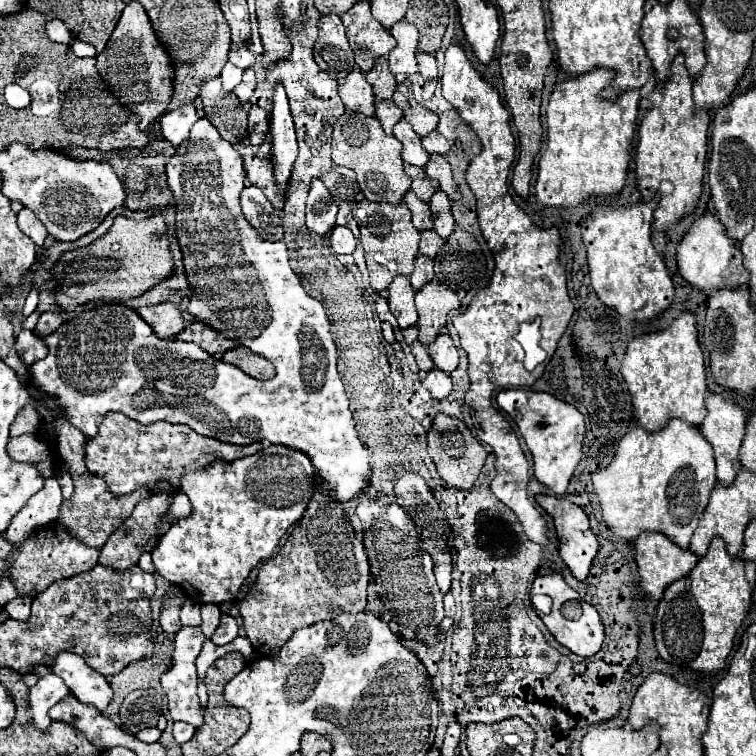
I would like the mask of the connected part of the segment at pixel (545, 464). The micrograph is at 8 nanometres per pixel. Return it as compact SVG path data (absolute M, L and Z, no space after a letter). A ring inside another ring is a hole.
M504 389L498 393L496 401L500 409L504 409L516 421L520 435L524 437L526 447L534 457L536 479L550 487L556 495L566 493L570 477L582 457L582 439L586 431L582 413L570 403L530 389Z

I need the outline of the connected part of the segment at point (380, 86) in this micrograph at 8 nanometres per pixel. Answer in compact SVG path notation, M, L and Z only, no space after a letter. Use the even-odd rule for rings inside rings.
M386 57L376 59L376 65L374 65L372 71L366 73L366 79L368 79L368 83L372 85L376 99L390 99L390 97L392 97L392 93L394 93L394 89L396 89L396 79L394 79L394 75L388 71Z

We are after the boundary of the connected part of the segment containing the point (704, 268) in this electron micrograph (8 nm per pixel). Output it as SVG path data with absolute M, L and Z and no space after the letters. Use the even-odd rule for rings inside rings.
M706 211L706 215L692 225L688 235L684 235L684 239L678 245L676 259L678 259L678 271L682 279L704 295L710 295L712 291L718 291L718 289L746 287L750 279L748 271L742 265L740 247L724 233L724 227L710 211Z

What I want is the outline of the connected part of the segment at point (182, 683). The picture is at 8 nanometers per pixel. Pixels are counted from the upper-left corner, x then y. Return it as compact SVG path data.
M182 627L174 639L174 647L176 647L174 655L172 655L174 665L170 671L166 671L162 675L162 689L168 695L168 705L170 705L170 713L172 713L174 721L186 721L196 729L202 725L202 711L204 709L198 705L198 693L196 693L198 677L196 677L194 661L196 661L205 640L206 637L200 631L200 627Z

